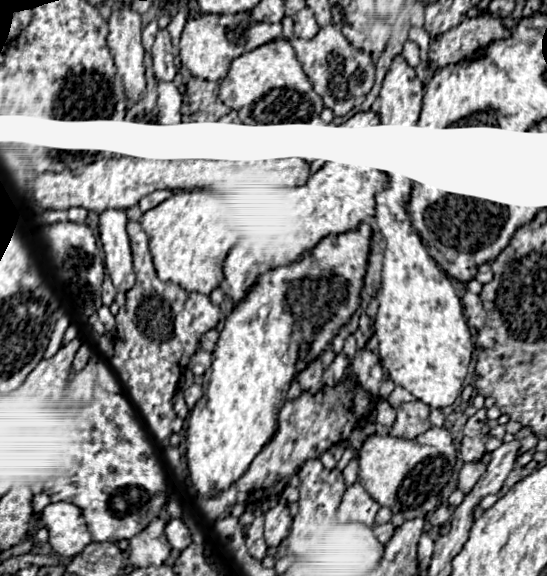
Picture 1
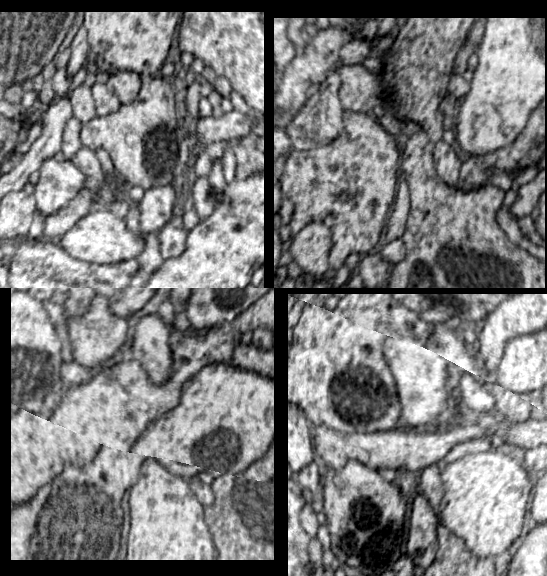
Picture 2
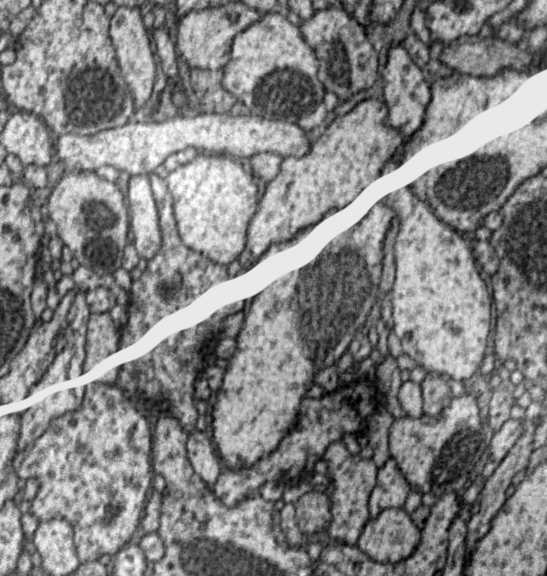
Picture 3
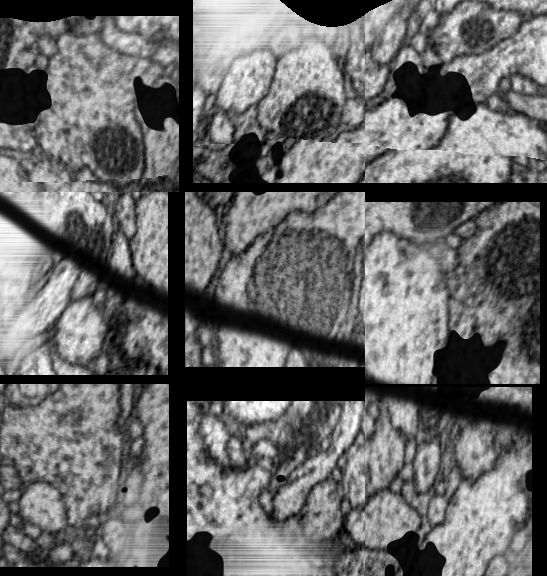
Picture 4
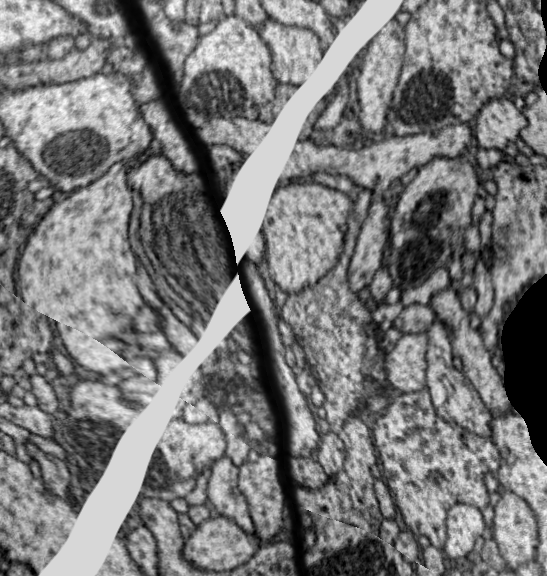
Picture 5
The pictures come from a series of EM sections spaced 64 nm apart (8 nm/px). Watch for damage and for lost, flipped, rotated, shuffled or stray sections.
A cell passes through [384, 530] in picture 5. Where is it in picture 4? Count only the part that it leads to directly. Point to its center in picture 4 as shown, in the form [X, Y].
[132, 514]

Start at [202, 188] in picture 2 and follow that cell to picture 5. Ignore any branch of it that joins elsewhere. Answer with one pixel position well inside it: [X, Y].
[56, 476]

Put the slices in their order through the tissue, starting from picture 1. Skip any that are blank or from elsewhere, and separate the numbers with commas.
1, 3, 5, 2, 4

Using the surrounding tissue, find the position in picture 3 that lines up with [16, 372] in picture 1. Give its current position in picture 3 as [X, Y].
[0, 355]

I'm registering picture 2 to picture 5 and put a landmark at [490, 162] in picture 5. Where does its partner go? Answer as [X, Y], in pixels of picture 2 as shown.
[307, 484]

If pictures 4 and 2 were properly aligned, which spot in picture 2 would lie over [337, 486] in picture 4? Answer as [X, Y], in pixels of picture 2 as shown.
[31, 193]

